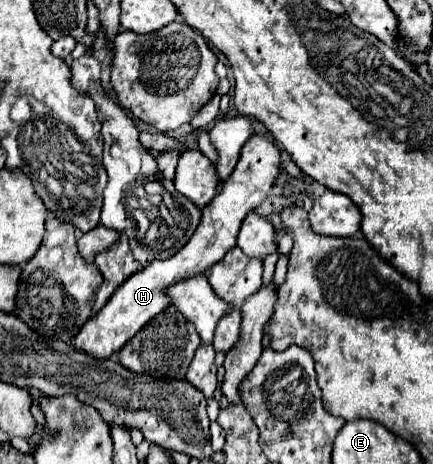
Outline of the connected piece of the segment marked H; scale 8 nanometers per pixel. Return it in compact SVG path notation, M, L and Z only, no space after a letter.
M253 135L243 147L235 171L229 175L229 179L223 181L221 191L215 195L215 199L211 199L211 203L205 205L201 213L201 225L197 225L197 233L193 233L189 245L185 245L185 249L181 249L177 257L169 257L165 261L153 261L143 271L131 275L113 293L109 303L81 327L81 333L77 333L75 337L77 347L81 347L81 351L87 351L97 359L107 359L117 355L121 347L149 319L153 319L157 313L169 307L169 297L165 297L165 285L173 285L177 281L195 277L197 273L207 273L211 265L221 261L221 257L225 257L225 253L235 247L243 219L247 217L247 213L255 211L269 195L273 181L281 171L279 165L281 165L279 149L273 143L269 143L265 137Z

